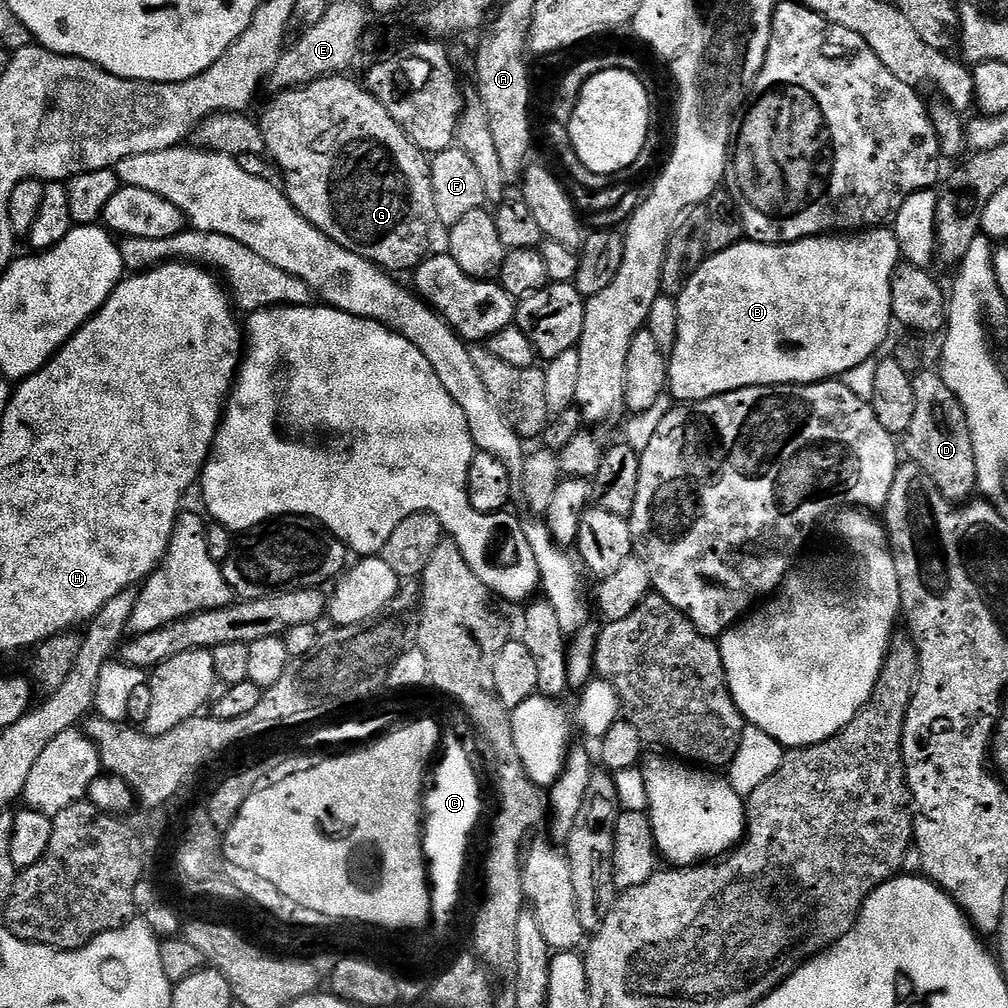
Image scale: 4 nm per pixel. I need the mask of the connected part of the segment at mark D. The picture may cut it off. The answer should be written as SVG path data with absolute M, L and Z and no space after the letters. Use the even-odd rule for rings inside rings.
M925 370L912 377L914 386L914 419L902 437L902 452L918 465L938 490L953 502L968 502L977 491L976 459L966 410L954 398L954 390L946 386L939 371ZM973 492L973 493L972 493Z

